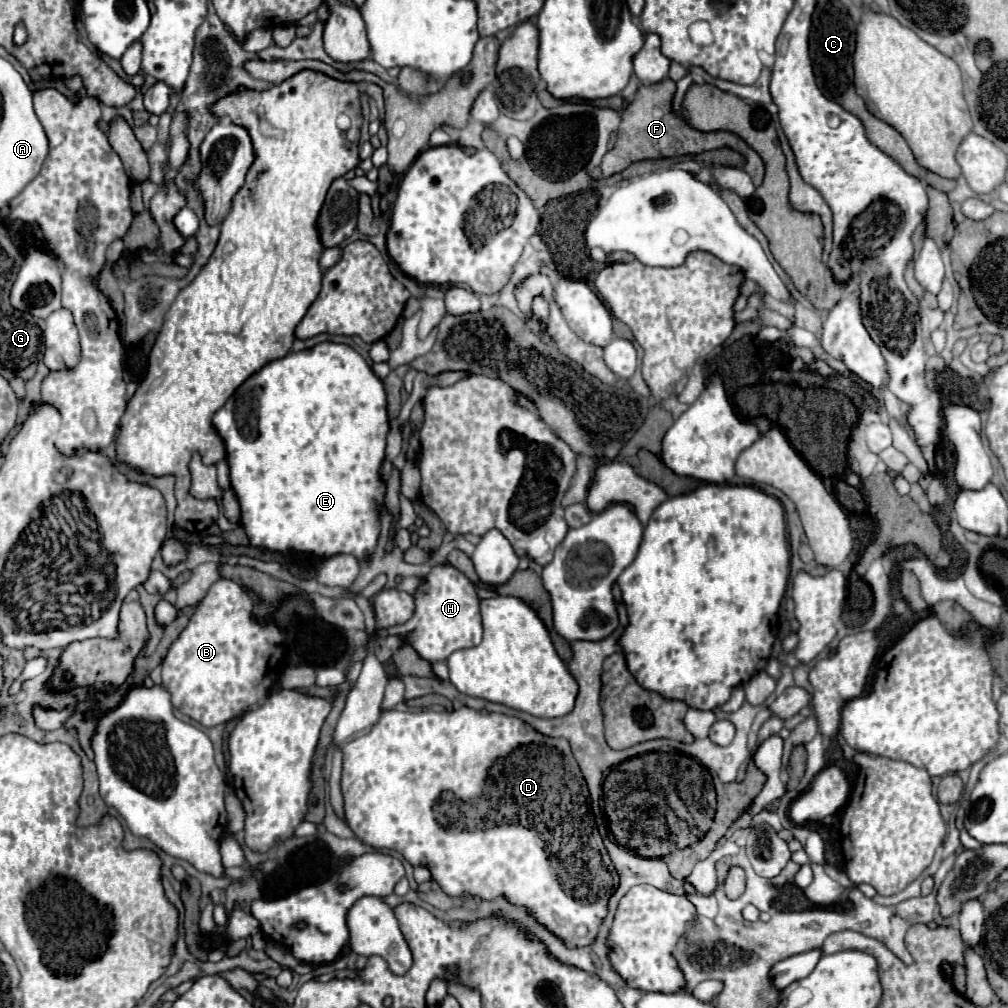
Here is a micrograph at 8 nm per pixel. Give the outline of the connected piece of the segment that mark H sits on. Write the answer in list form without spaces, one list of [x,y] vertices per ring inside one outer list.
[[[444,563],[432,567],[432,571],[422,577],[422,583],[414,593],[414,601],[416,611],[410,621],[396,627],[376,629],[376,637],[398,635],[408,645],[412,645],[422,659],[430,663],[446,661],[454,651],[476,647],[482,641],[480,599],[474,585],[458,569]]]

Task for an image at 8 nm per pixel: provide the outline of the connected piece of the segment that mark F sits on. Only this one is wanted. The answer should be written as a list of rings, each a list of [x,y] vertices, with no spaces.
[[[664,79],[654,85],[642,85],[636,93],[634,103],[622,113],[622,125],[618,133],[618,141],[612,151],[608,151],[602,159],[602,173],[610,177],[614,173],[624,171],[630,163],[644,159],[662,159],[662,157],[680,157],[680,155],[696,155],[702,151],[712,151],[720,147],[730,147],[746,157],[746,173],[752,177],[752,183],[758,187],[764,177],[764,163],[756,151],[752,151],[740,137],[726,131],[702,133],[692,129],[672,111],[672,95],[676,91],[676,83],[672,79]]]

